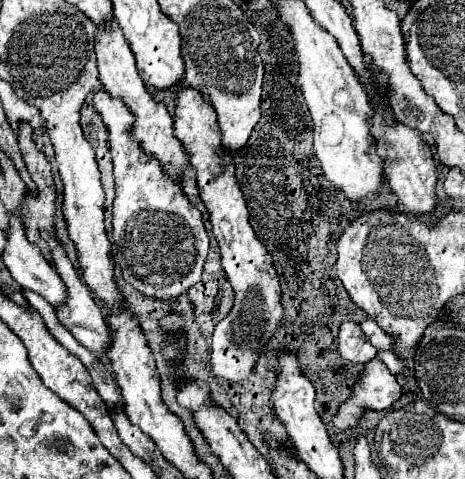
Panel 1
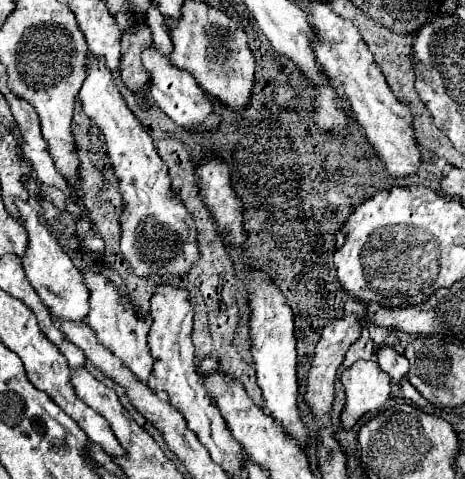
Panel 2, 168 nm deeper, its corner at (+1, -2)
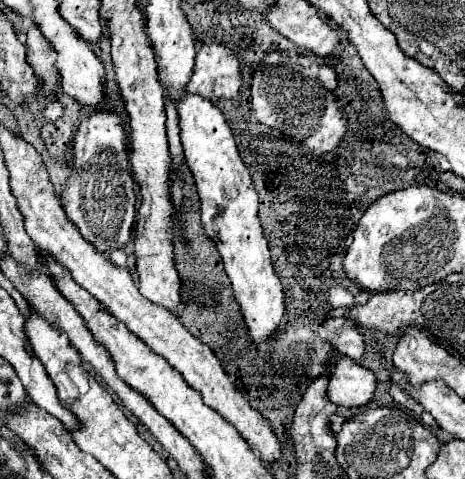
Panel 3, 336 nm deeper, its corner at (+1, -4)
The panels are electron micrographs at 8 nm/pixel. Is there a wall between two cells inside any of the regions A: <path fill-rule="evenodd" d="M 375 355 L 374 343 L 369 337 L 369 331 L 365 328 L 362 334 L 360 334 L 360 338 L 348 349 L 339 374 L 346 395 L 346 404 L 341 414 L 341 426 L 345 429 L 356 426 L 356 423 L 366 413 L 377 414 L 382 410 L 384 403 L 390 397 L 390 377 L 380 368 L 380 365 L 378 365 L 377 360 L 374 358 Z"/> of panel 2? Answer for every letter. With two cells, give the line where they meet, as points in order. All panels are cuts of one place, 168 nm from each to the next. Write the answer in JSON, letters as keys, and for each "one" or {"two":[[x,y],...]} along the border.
{"A":{"two":[[373,358],[356,360],[349,366],[342,368]]}}

